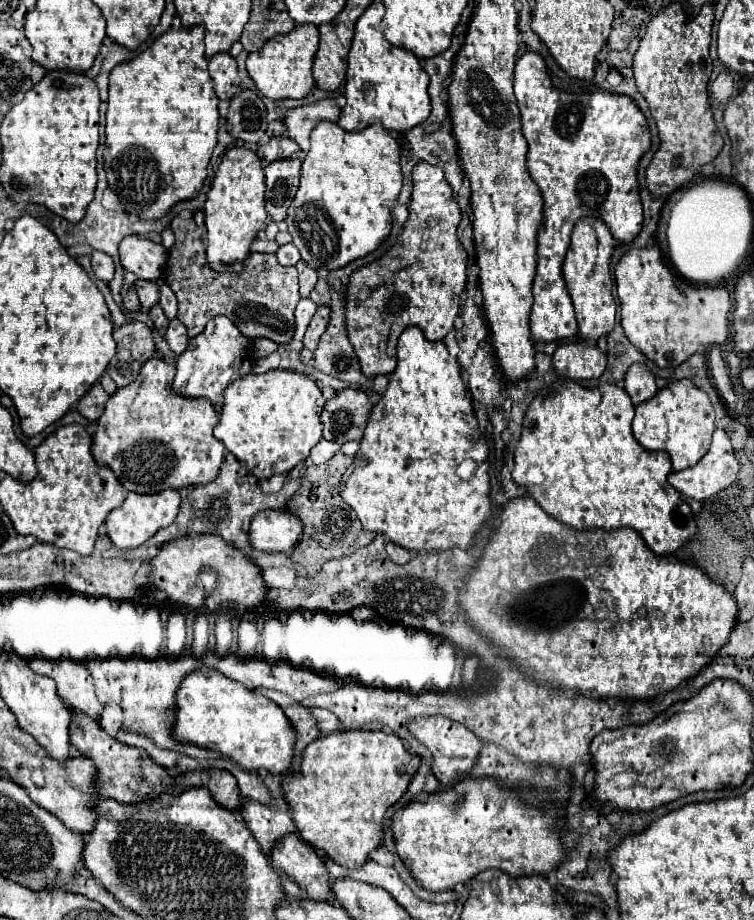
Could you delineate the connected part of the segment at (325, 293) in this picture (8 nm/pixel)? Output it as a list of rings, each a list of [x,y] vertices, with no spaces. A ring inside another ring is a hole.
[[[319,279],[315,289],[311,291],[309,295],[317,305],[329,305],[331,303],[331,297],[329,297],[329,287],[327,287],[327,281],[325,279]]]

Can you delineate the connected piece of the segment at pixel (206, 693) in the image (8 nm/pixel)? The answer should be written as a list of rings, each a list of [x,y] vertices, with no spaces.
[[[207,667],[187,675],[179,687],[175,737],[219,751],[243,769],[265,769],[269,773],[285,773],[295,753],[295,727],[279,711],[279,705]]]

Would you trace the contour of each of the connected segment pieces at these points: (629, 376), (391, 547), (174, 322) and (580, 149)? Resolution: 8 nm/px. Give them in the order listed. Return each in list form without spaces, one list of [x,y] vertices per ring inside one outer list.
[[[631,365],[625,373],[625,391],[629,393],[631,401],[639,405],[657,393],[655,377],[645,365]]]
[[[387,543],[387,555],[397,565],[405,565],[409,561],[409,551],[399,547],[399,545],[395,545],[395,543]]]
[[[177,317],[169,321],[167,333],[165,333],[165,341],[169,343],[171,351],[175,351],[177,355],[187,347],[187,341],[189,341],[189,337],[187,337],[187,329],[185,329],[185,325],[183,325]]]
[[[527,51],[515,63],[515,97],[521,111],[523,135],[529,143],[527,167],[531,177],[541,189],[545,201],[543,227],[539,231],[539,247],[537,247],[537,275],[533,281],[533,311],[531,311],[531,335],[537,343],[553,343],[565,341],[577,335],[577,321],[573,313],[573,303],[565,287],[565,279],[561,273],[565,253],[569,249],[569,239],[575,223],[581,217],[599,217],[611,231],[617,243],[631,243],[643,227],[643,211],[639,199],[637,185],[637,165],[641,155],[651,145],[649,125],[645,115],[627,95],[617,95],[609,91],[595,93],[565,93],[557,91],[547,77],[545,71],[537,69],[537,61],[543,61],[537,53]]]

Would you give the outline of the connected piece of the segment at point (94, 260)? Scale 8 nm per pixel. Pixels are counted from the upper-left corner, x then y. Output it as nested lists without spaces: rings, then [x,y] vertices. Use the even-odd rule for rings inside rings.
[[[93,251],[91,253],[91,267],[93,267],[93,273],[95,273],[97,279],[103,279],[103,281],[111,281],[113,279],[115,267],[113,267],[113,259],[107,253]]]

